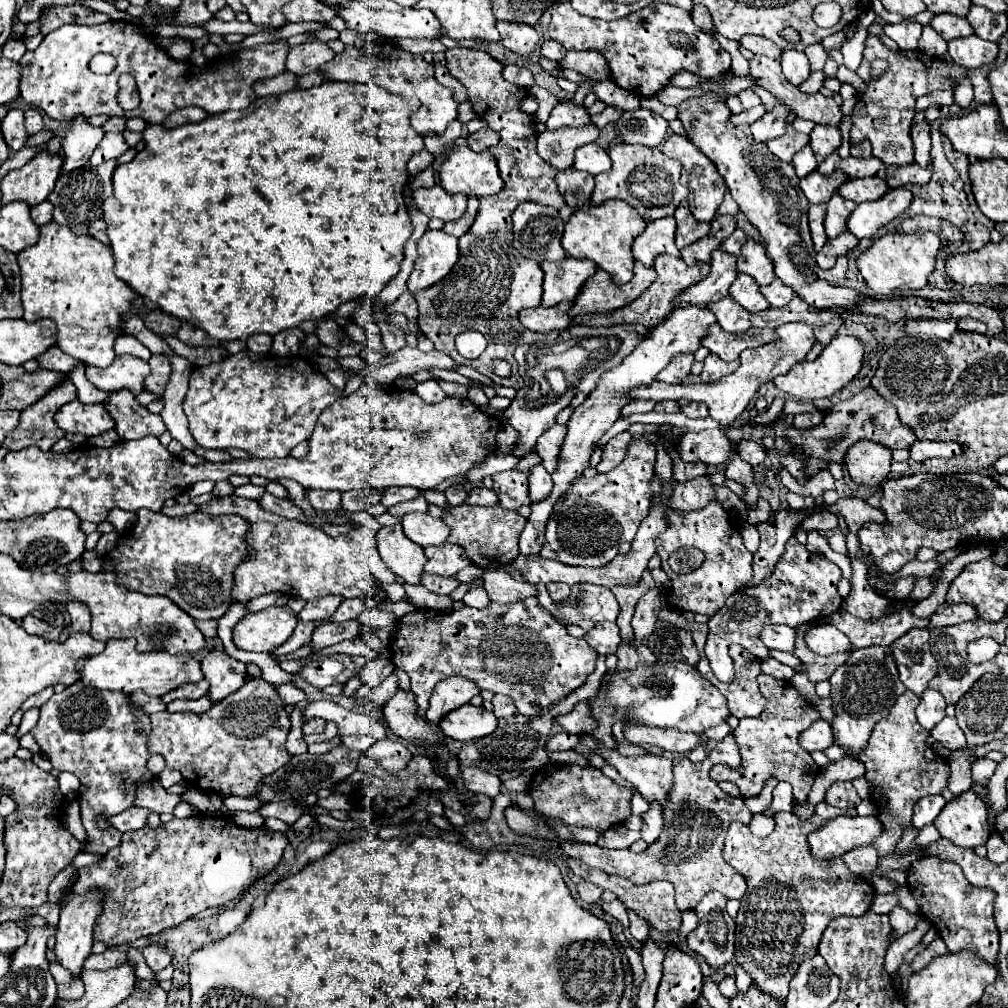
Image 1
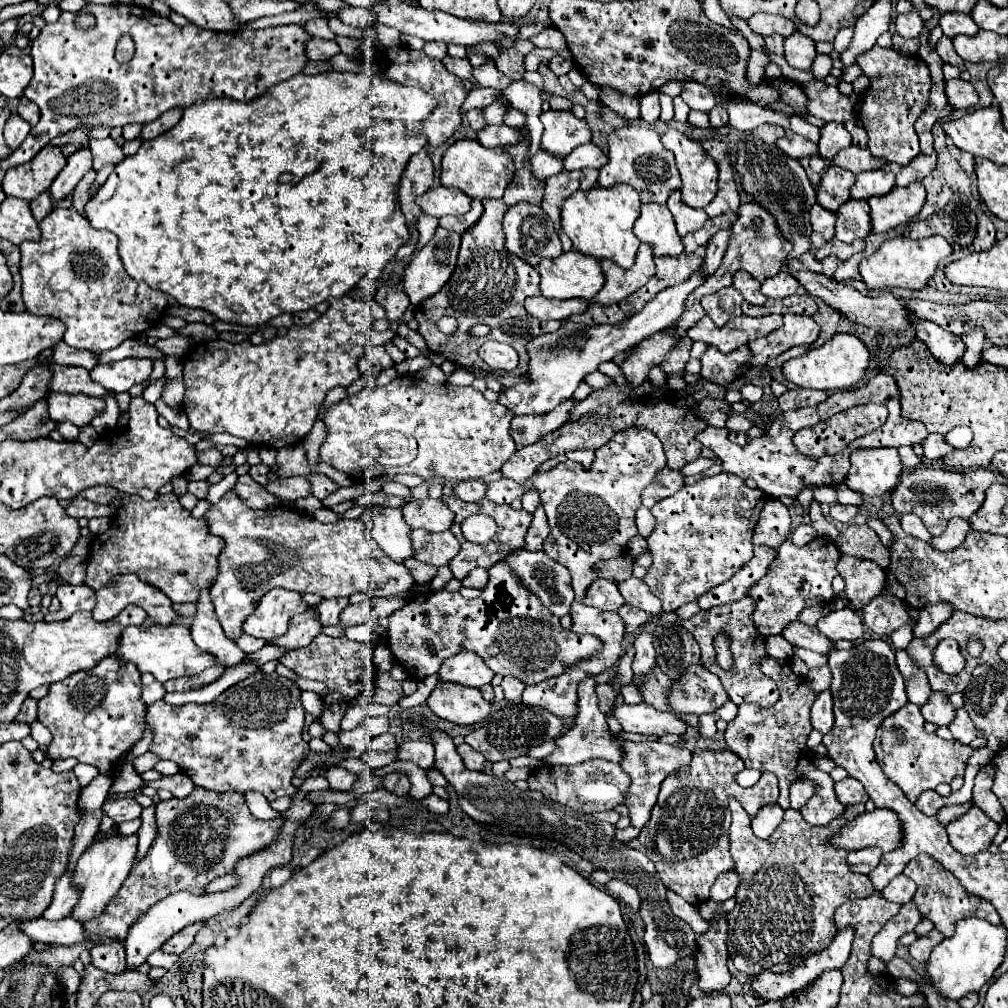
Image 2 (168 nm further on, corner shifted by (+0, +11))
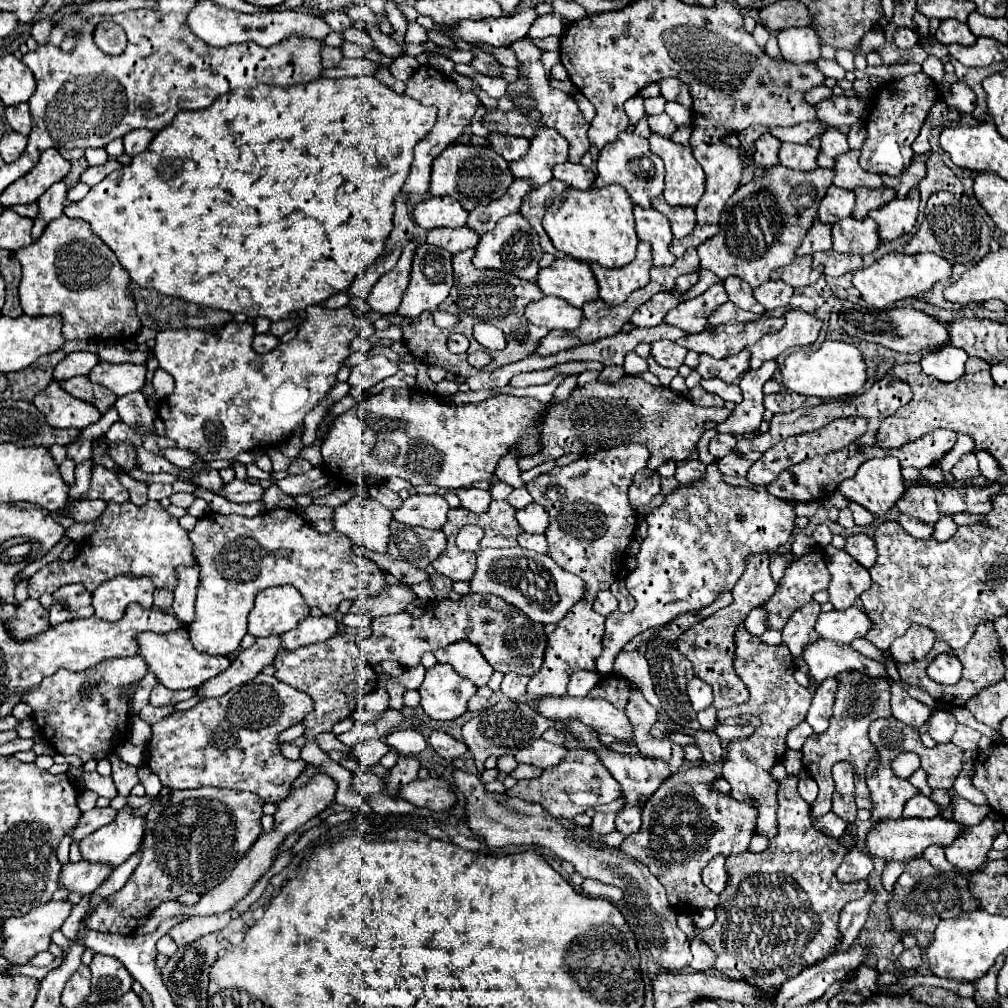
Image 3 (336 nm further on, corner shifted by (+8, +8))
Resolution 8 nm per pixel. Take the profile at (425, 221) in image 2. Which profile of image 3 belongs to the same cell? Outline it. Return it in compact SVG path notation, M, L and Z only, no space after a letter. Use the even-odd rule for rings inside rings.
M340 292L340 294L336 294L336 296L332 296L332 298L328 298L324 304L320 304L320 306L326 306L326 308L344 308L344 306L348 306L350 304L350 298L348 298L348 292Z

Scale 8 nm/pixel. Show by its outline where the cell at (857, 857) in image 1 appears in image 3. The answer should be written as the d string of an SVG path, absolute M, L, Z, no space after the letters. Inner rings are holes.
M852 848L846 852L842 864L836 870L836 878L840 878L840 882L850 884L850 882L858 882L858 880L866 880L868 874L872 872L872 856L866 854L860 848Z

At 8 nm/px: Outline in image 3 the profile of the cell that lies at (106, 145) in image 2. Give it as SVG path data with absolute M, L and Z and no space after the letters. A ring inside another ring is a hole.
M108 160L108 162L102 164L102 166L90 166L88 170L84 170L84 172L80 174L80 182L88 184L88 186L96 186L96 184L102 182L110 172L118 170L120 166L122 166L122 164L116 162L116 160Z

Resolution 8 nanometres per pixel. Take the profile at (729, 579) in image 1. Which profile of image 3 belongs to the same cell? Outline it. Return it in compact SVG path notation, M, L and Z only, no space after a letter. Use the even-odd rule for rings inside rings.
M712 462L706 470L708 478L704 478L704 486L696 486L696 490L674 490L666 496L664 504L656 508L648 518L648 536L642 540L640 552L636 554L638 566L626 578L628 592L636 598L636 606L632 612L624 614L620 610L606 616L606 632L602 636L604 652L596 660L596 672L608 674L612 672L612 664L616 654L622 650L626 642L638 636L644 630L666 626L676 616L700 610L716 600L716 596L730 592L742 572L746 570L746 560L752 554L768 554L774 556L792 540L794 532L794 506L786 500L772 496L766 490L752 490L752 488L738 488L722 482L722 474L718 466Z

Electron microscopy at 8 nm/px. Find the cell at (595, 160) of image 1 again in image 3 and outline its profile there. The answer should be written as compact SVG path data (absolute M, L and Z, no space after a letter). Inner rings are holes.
M572 162L556 164L554 178L562 180L568 188L574 188L574 190L586 190L594 184L594 172L582 164L572 164Z

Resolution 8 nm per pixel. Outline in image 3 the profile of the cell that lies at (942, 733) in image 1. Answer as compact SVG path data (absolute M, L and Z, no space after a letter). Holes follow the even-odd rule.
M960 724L958 730L956 730L956 734L954 734L954 738L952 738L952 742L954 742L960 750L974 750L974 748L978 748L980 736L982 736L980 732L976 732L976 730Z

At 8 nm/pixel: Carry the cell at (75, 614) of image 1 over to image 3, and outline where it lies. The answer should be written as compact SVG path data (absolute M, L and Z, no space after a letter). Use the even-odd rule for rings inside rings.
M66 584L60 586L54 594L54 604L50 606L50 624L62 624L76 618L94 616L92 594L82 584Z

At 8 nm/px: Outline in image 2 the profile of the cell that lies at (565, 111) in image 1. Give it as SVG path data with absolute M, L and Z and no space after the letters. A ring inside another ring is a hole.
M544 111L540 115L544 123L544 135L540 147L566 157L568 151L578 147L580 143L588 143L592 137L588 119L578 119L572 111Z

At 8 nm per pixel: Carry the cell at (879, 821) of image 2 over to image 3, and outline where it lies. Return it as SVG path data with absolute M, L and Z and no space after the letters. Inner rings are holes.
M942 816L936 818L900 818L900 820L888 820L872 826L872 830L866 836L866 848L870 856L878 856L884 860L910 860L910 858L920 858L924 850L932 844L936 846L950 846L960 832L964 830L964 824L958 824L954 820L946 820Z

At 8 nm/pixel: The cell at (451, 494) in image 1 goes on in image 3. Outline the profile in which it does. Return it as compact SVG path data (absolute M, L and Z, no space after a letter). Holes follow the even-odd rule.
M474 486L462 488L462 490L458 490L456 494L458 494L460 502L462 502L462 508L466 508L466 510L470 510L470 512L474 512L474 514L486 512L488 506L490 506L490 500L492 500L488 490L478 490L478 488L474 488Z

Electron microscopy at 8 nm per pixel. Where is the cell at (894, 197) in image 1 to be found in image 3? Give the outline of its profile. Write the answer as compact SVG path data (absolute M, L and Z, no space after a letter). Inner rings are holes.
M912 188L906 198L902 200L894 198L892 202L888 202L888 206L874 210L870 218L876 220L880 226L880 238L896 240L904 234L910 234L918 218L918 204L920 204L920 192L918 188Z

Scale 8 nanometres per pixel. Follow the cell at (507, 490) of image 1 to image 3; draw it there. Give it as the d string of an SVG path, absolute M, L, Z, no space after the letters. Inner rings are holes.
M622 376L614 384L588 382L576 388L566 400L552 400L542 425L542 450L532 458L520 458L518 468L530 470L546 460L556 460L562 454L590 454L596 450L616 448L630 442L642 444L650 450L648 468L656 470L666 460L686 460L696 448L704 422L724 422L730 412L722 408L694 406L686 396L674 394L666 386L650 386L638 376Z

